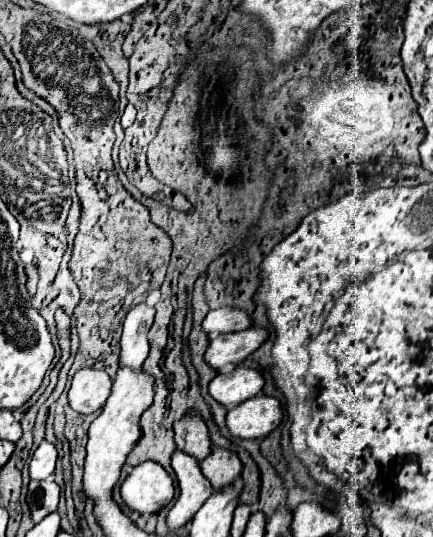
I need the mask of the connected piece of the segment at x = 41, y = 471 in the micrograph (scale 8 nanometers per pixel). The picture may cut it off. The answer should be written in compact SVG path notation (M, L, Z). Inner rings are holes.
M43 441L37 451L33 453L33 459L31 459L31 465L29 465L29 473L31 473L31 479L47 479L53 471L55 471L55 463L57 463L57 447L49 441Z

